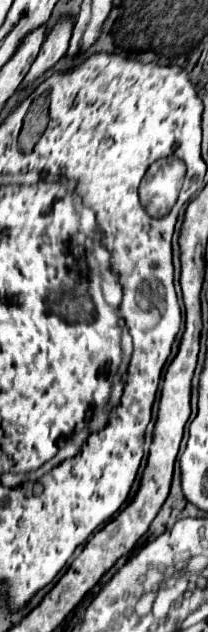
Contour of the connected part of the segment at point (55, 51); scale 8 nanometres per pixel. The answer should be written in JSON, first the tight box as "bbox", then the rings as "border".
{"bbox":[21,18,73,90],"border":[[[61,18],[51,28],[51,32],[47,34],[47,38],[41,46],[41,52],[37,54],[31,70],[25,76],[25,82],[21,84],[21,90],[35,84],[35,80],[39,80],[45,72],[49,72],[63,58],[63,54],[67,52],[69,40],[71,40],[71,30],[73,30],[73,20],[71,18]]]}

